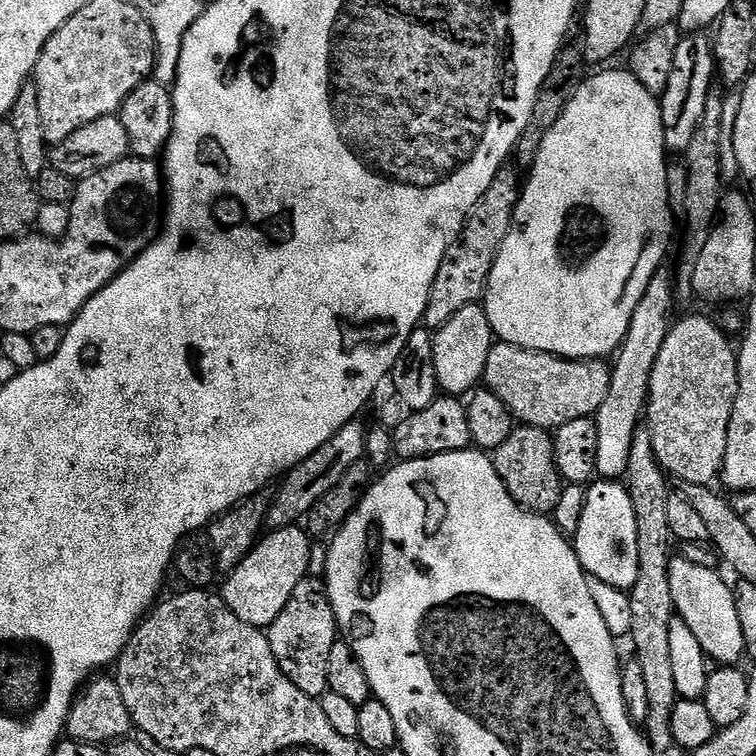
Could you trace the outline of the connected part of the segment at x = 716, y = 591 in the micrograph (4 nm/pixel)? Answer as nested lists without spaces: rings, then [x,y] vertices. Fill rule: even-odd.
[[[683,554],[673,555],[670,562],[670,594],[674,594],[676,615],[690,626],[709,661],[720,666],[736,666],[745,659],[742,625],[738,623],[735,591],[719,576],[716,568],[698,566]]]

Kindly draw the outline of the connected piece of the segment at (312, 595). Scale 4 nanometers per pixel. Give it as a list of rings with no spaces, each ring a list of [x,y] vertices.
[[[309,575],[290,594],[290,602],[286,602],[286,610],[278,614],[278,618],[266,630],[270,650],[274,650],[274,658],[278,666],[302,690],[302,694],[317,698],[328,691],[328,671],[330,670],[330,650],[334,650],[338,639],[334,606],[328,597],[328,586],[318,576]]]

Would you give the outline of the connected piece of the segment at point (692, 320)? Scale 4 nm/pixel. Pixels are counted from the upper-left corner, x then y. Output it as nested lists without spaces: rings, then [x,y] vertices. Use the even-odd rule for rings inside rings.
[[[688,316],[685,320],[677,319],[673,323],[671,330],[668,331],[666,342],[662,342],[662,350],[658,354],[658,358],[654,362],[654,370],[650,378],[650,386],[648,387],[648,407],[646,409],[646,426],[651,430],[654,438],[654,452],[656,460],[669,477],[680,479],[684,484],[707,484],[713,483],[712,479],[721,475],[724,467],[724,459],[726,458],[726,438],[730,430],[730,422],[734,414],[734,406],[736,405],[736,395],[738,394],[738,386],[740,385],[740,366],[738,363],[738,352],[727,335],[722,331],[719,323],[715,319],[707,320],[704,316]]]

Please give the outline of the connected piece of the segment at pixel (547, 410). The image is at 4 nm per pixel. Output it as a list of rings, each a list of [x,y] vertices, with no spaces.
[[[503,342],[493,343],[490,358],[486,360],[483,383],[498,398],[506,402],[513,417],[521,425],[530,428],[547,428],[555,430],[566,422],[574,422],[574,418],[592,418],[597,415],[606,402],[606,394],[610,394],[611,367],[603,359],[599,360],[565,360],[549,352],[535,352],[519,348]]]

